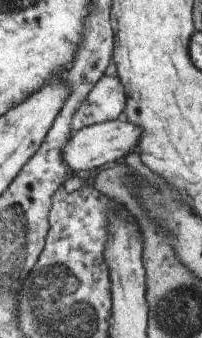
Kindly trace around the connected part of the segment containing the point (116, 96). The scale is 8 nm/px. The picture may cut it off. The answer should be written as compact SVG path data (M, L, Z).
M104 76L89 93L72 120L75 134L88 126L118 119L125 115L128 106L126 88L120 76Z

